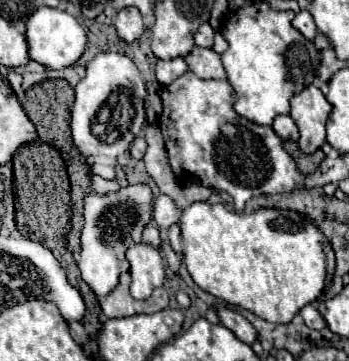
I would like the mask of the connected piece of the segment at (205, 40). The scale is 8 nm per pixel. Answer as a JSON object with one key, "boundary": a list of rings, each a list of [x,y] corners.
{"boundary":[[[203,23],[197,29],[197,33],[195,33],[195,45],[199,45],[199,47],[211,47],[213,45],[213,35],[215,35],[215,31],[211,29],[211,25]]]}

